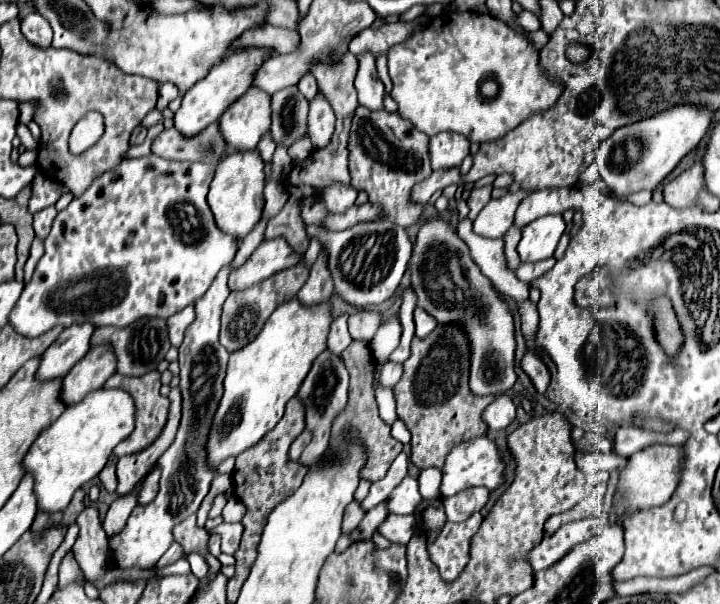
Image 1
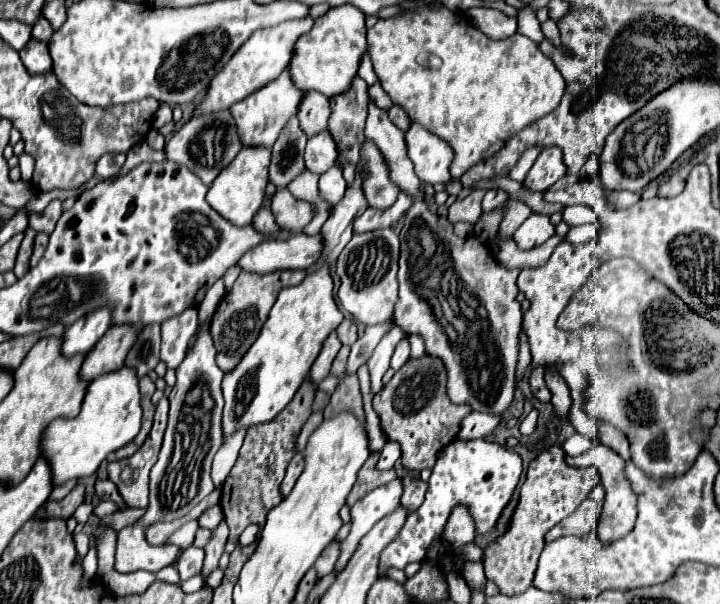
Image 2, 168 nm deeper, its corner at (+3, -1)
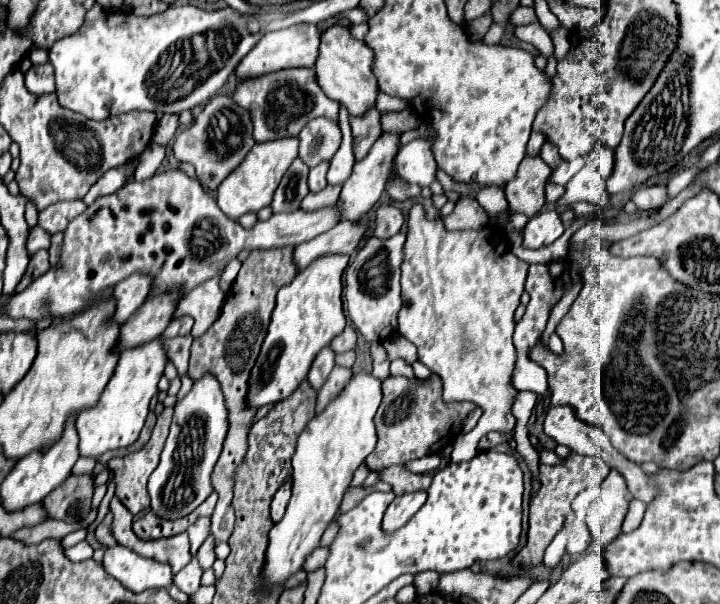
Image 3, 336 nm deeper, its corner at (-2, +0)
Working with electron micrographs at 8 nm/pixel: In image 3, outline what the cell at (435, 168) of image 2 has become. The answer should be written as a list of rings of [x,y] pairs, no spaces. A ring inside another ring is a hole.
[[[422,138],[400,148],[394,168],[396,174],[408,184],[418,184],[424,188],[436,180],[436,160],[430,144]]]

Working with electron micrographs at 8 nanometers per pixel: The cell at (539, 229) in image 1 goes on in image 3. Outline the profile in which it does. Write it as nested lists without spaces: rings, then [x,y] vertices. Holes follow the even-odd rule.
[[[544,210],[528,220],[524,228],[524,246],[526,248],[542,248],[552,244],[556,238],[564,234],[562,220],[556,210]]]

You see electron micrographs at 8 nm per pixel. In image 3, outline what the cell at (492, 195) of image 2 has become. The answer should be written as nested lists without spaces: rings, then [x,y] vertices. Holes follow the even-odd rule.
[[[496,186],[480,190],[476,194],[476,200],[486,210],[488,216],[498,216],[498,212],[506,212],[506,208],[508,208],[508,200],[504,198],[504,190],[496,188]]]

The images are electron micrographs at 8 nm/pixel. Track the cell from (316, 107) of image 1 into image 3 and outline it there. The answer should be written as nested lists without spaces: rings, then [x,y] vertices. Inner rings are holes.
[[[328,162],[318,164],[318,168],[310,168],[310,176],[308,176],[310,192],[320,192],[326,186],[326,170],[328,170]]]

